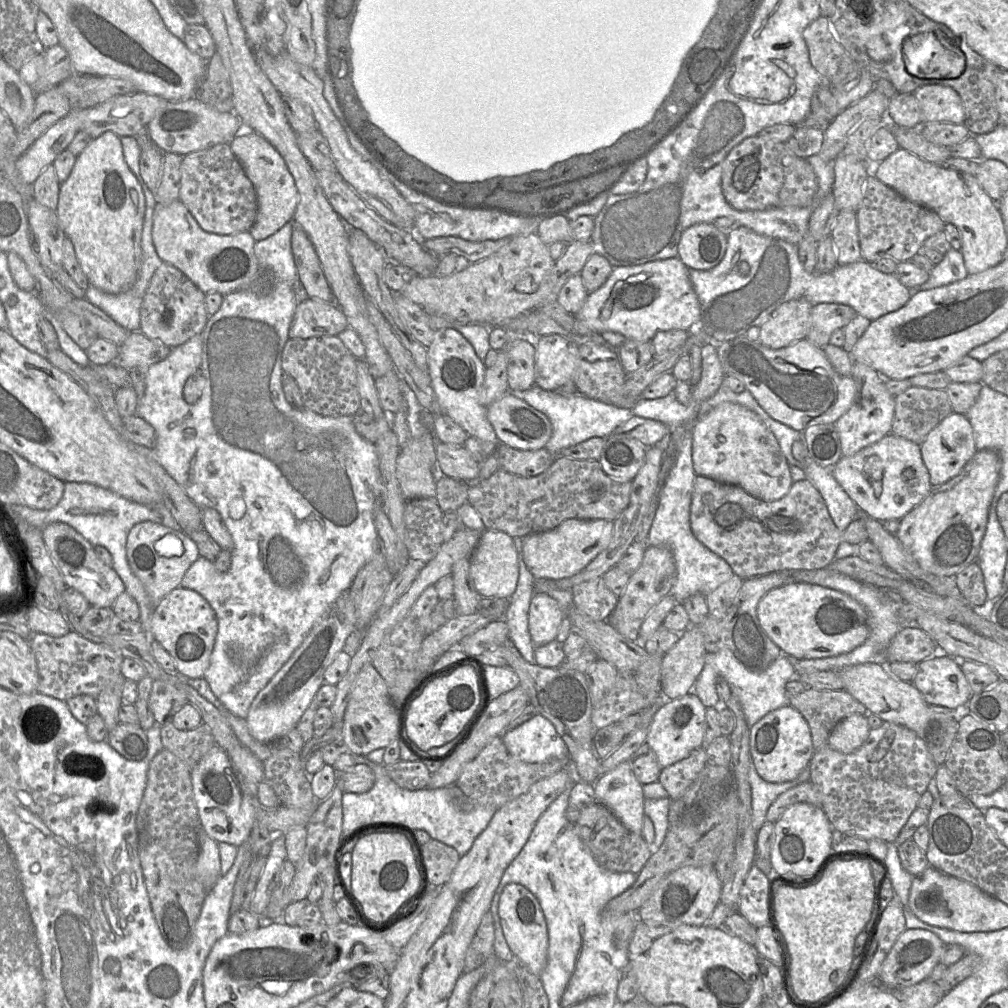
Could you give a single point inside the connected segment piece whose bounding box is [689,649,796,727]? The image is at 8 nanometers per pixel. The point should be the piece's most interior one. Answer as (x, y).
(758, 693)

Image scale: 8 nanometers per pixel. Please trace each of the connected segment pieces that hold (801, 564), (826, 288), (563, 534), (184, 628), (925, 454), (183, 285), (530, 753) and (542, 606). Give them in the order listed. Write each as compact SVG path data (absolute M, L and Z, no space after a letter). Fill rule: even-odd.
M696 475L690 505L690 526L696 539L725 560L734 574L743 580L774 572L829 567L835 559L842 535L830 517L821 494L807 479L794 482L788 493L781 499L764 501L738 486Z
M741 226L727 237L722 261L710 270L689 268L689 277L700 305L701 328L715 343L746 335L749 328L761 326L783 303L804 298L812 305L839 303L851 306L857 315L871 322L903 307L912 295L894 274L877 270L859 260L838 265L828 273L807 272L799 260L797 245L757 234Z
M567 519L557 527L522 538L523 560L535 580L569 578L583 570L609 545L613 534L613 521L605 519Z
M179 586L170 591L156 606L149 623L149 636L159 642L174 660L178 674L202 678L209 666L218 631L215 611L198 592Z
M952 412L933 428L920 444L922 460L929 472L932 487L957 476L977 451L972 426L965 414Z
M162 262L153 274L140 307L140 331L174 348L200 335L210 316L205 293L175 266Z
M540 714L514 729L505 731L502 739L508 752L526 763L568 759L565 742L554 725Z
M534 593L528 611L528 629L535 648L556 638L564 617L564 610L554 598Z

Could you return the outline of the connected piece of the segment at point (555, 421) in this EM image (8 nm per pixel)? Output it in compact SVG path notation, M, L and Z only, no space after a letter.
M534 385L531 388L515 392L516 396L527 404L545 414L552 425L552 435L545 448L557 457L565 448L577 445L593 437L606 438L615 429L633 417L632 409L620 408L589 399L583 395L562 395L547 391Z

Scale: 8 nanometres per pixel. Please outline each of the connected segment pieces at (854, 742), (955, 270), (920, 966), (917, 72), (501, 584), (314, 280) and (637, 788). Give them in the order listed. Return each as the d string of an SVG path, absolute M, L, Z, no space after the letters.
M854 713L834 727L827 743L838 752L850 754L863 745L868 738L869 731L867 716Z
M951 249L943 260L934 265L929 279L913 290L929 290L962 280L969 275L961 251Z
M905 929L885 958L877 978L891 988L915 985L928 978L934 967L940 963L944 945L942 940L931 931Z
M941 30L910 36L902 46L907 71L921 79L954 79L966 67L959 43Z
M484 530L470 557L470 575L476 591L484 598L510 598L515 592L519 566L513 538L496 530Z
M293 223L291 249L297 268L298 281L308 297L334 302L333 293L325 278L320 260L313 244L304 230Z
M630 761L603 773L594 783L598 803L610 809L632 832L642 834L643 785L636 779Z

